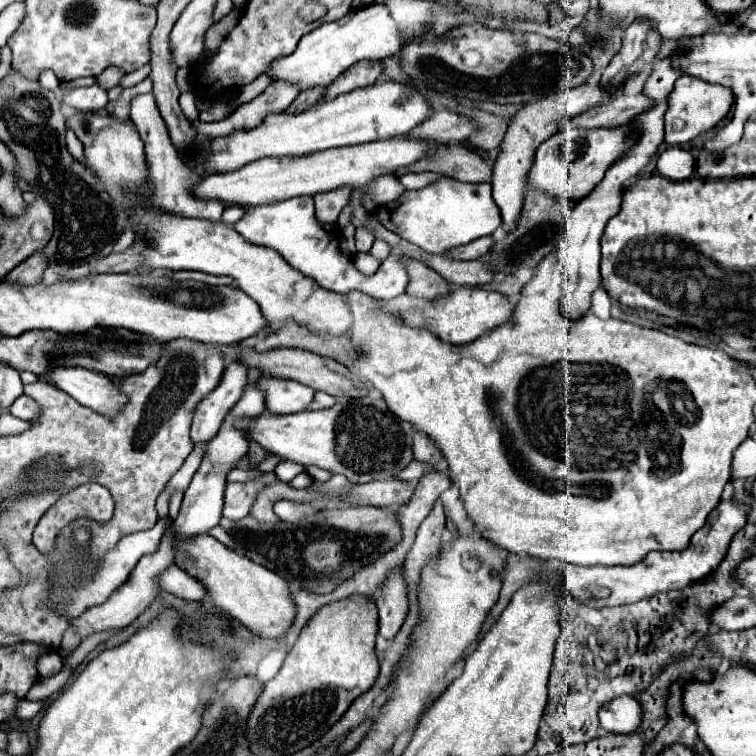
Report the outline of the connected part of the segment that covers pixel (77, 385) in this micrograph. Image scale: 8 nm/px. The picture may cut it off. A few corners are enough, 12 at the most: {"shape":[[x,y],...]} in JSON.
{"shape":[[53,366],[45,380],[105,416],[125,396],[109,376]]}

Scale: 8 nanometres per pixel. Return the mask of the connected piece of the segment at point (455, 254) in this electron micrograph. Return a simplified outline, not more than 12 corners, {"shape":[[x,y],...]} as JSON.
{"shape":[[483,236],[453,248],[447,256],[455,260],[477,260],[493,248],[495,240]]}

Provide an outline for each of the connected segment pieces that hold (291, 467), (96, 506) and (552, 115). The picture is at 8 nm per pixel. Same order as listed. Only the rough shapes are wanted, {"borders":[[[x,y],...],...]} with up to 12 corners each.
{"borders":[[[283,462],[275,468],[277,480],[289,484],[305,472],[301,464]],[[81,484],[41,516],[33,544],[51,554],[77,518],[107,524],[114,501],[101,484]],[[625,82],[521,106],[493,164],[505,234],[521,216],[537,146]]]}

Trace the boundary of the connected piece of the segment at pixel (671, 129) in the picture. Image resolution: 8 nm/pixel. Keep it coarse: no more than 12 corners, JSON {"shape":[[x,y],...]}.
{"shape":[[681,76],[667,98],[665,144],[685,144],[735,104],[727,86]]}

